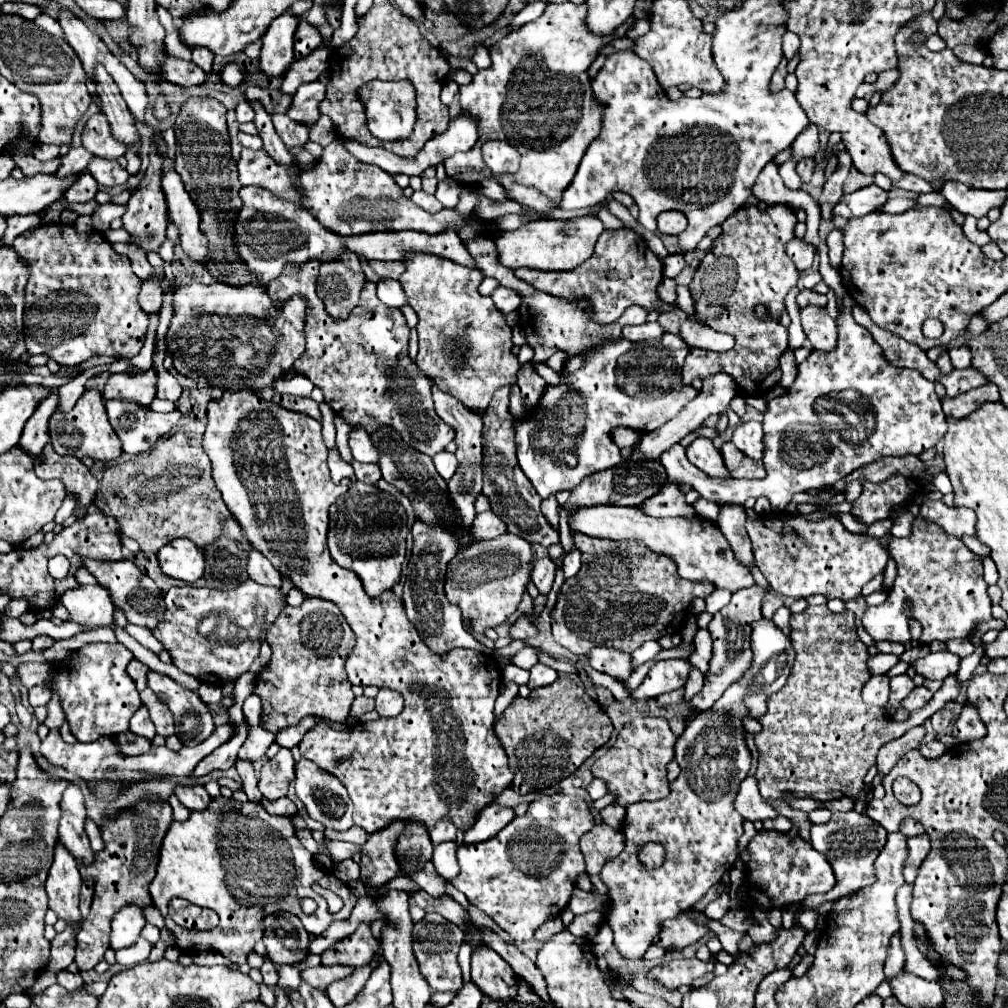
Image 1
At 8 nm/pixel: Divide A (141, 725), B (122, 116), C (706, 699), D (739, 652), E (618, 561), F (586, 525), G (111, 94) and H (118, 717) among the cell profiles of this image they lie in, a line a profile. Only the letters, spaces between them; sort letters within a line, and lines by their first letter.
A
B G
C D
E
F
H

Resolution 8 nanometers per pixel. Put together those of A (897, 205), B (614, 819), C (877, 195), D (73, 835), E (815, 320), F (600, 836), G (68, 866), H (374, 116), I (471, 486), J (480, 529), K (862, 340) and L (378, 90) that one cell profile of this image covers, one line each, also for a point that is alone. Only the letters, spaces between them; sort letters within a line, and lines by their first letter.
A
B
C
D
E
F
G
H L
I
J
K

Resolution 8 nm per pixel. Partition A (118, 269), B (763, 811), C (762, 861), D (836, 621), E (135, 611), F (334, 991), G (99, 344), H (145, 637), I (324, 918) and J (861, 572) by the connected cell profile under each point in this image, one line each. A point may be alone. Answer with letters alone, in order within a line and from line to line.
A G
B
C
D
E
F
H
I
J

